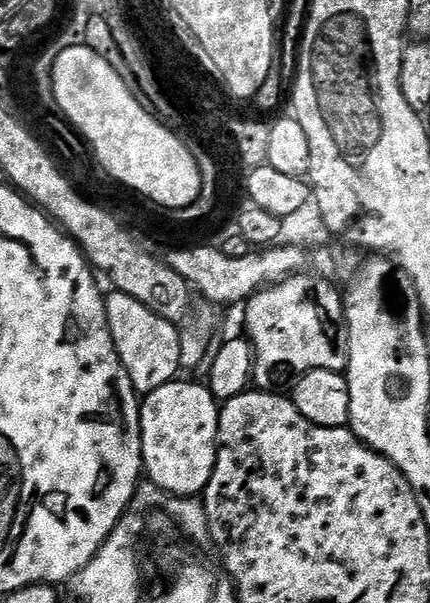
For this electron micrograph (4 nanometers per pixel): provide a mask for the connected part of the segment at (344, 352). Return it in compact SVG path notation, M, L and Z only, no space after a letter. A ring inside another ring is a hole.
M301 272L292 275L287 278L285 282L278 282L275 286L265 286L263 290L259 290L257 294L253 294L248 299L244 310L244 326L246 331L246 337L252 344L252 354L256 358L256 363L252 369L252 381L255 389L267 390L269 392L280 392L285 388L283 386L291 387L295 383L297 378L301 378L303 374L308 374L312 370L338 370L341 372L347 371L348 368L348 327L344 324L344 300L341 291L335 290L330 283L327 282L327 277L317 276L315 273L308 274L309 272Z

